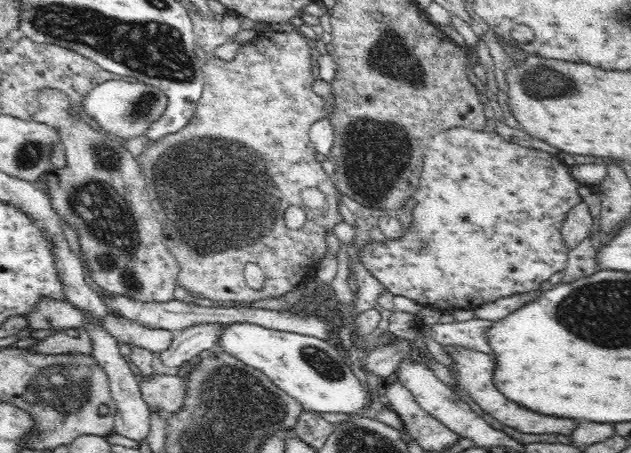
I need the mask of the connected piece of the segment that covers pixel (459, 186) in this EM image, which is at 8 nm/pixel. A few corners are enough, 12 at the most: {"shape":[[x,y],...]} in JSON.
{"shape":[[436,132],[420,218],[370,241],[393,295],[476,308],[564,269],[558,156]]}

